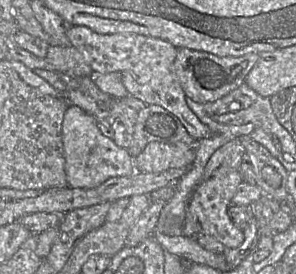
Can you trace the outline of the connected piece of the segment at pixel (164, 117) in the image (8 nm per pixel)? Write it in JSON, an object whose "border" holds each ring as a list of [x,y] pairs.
{"border":[[[147,105],[137,114],[133,139],[128,154],[135,159],[150,142],[183,143],[195,145],[193,139],[180,120],[157,105]]]}

